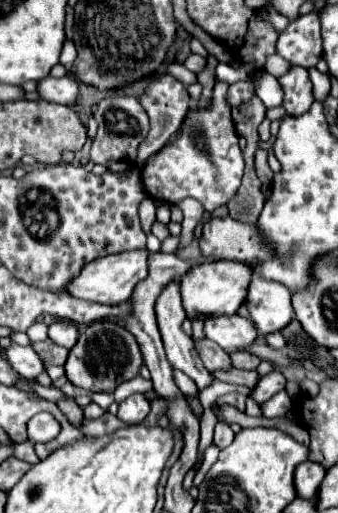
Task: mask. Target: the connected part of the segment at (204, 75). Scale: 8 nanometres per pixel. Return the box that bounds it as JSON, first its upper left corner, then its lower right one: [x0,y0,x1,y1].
[197,55,219,107]

